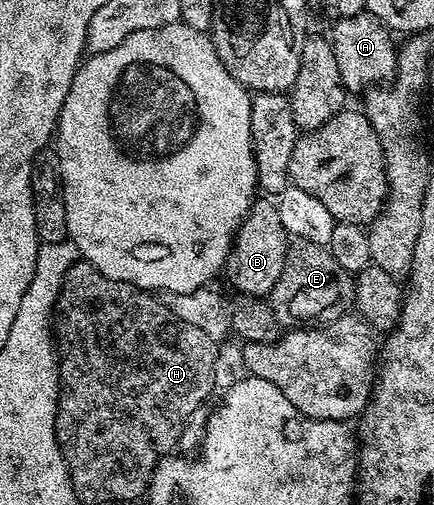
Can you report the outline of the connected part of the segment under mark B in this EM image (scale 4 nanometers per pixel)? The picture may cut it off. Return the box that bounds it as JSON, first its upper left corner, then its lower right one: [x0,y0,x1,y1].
[230,201,290,299]

